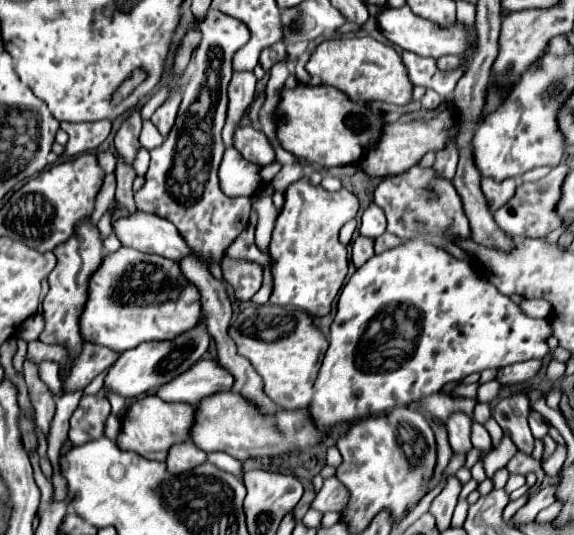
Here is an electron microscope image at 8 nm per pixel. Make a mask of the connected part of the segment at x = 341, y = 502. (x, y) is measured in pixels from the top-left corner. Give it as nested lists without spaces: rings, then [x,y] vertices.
[[[333,475],[333,477],[325,479],[323,489],[317,493],[317,497],[313,501],[313,507],[321,513],[327,513],[327,511],[341,513],[347,507],[347,503],[349,503],[347,487]]]

